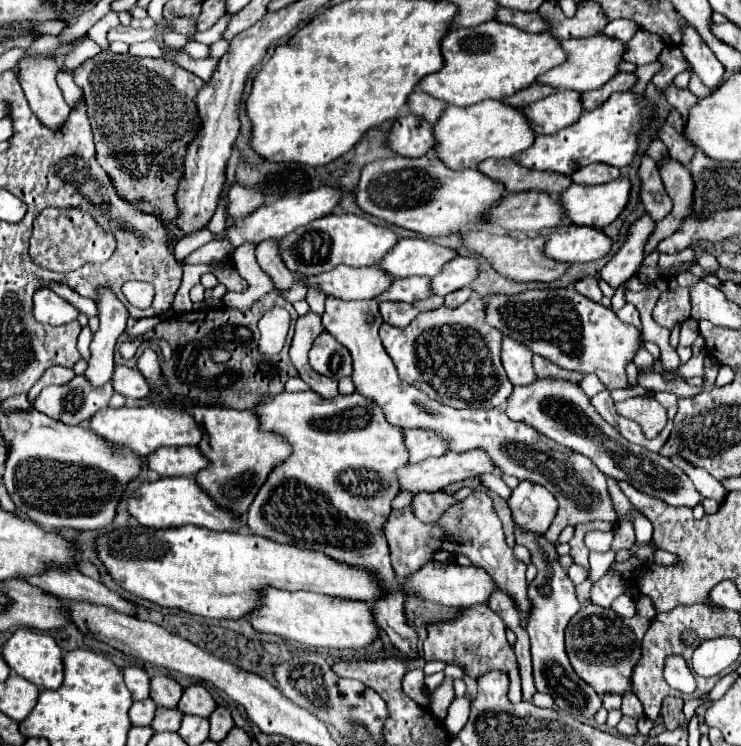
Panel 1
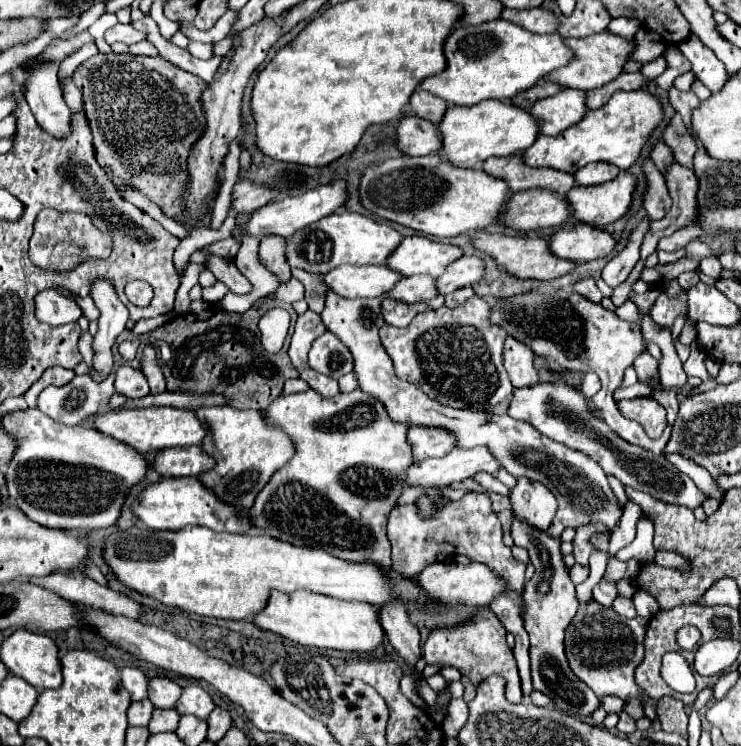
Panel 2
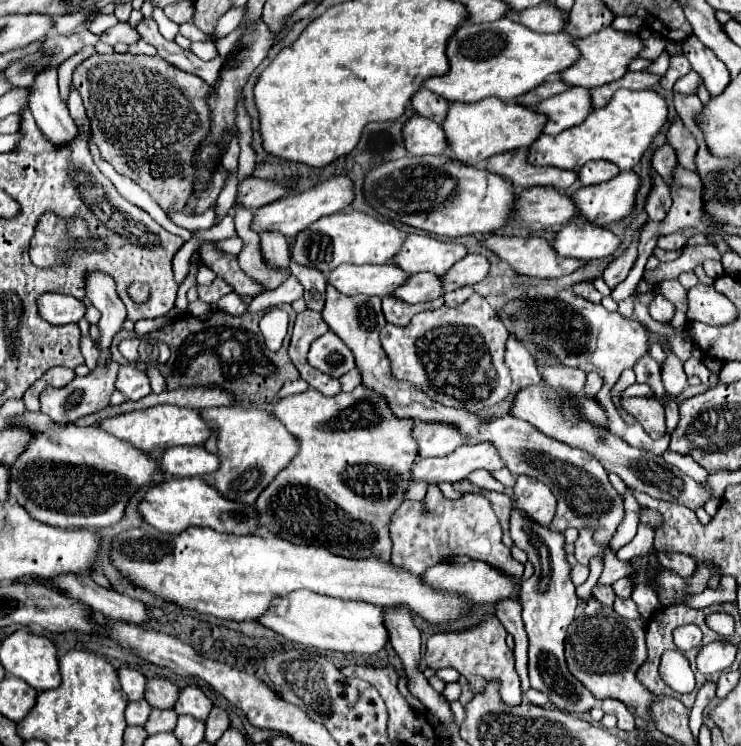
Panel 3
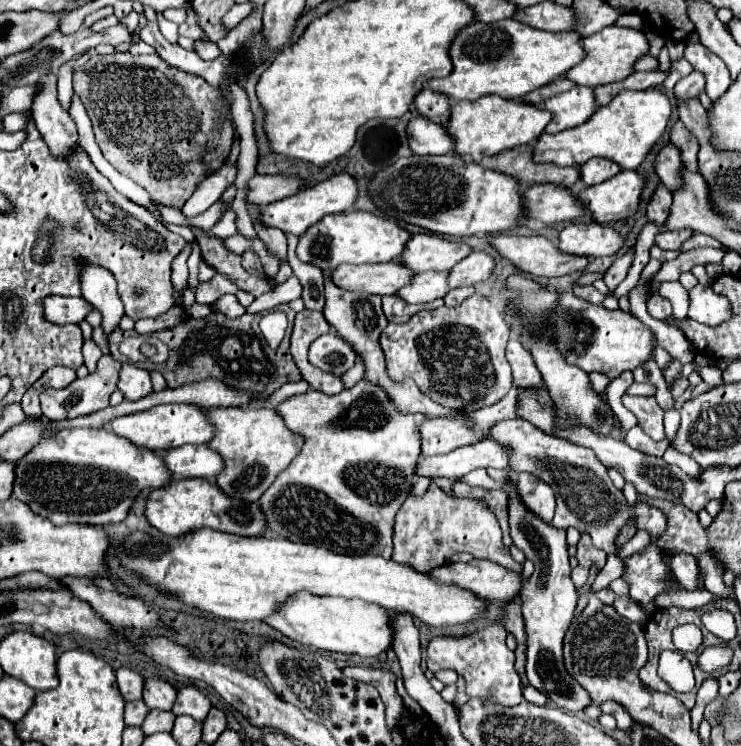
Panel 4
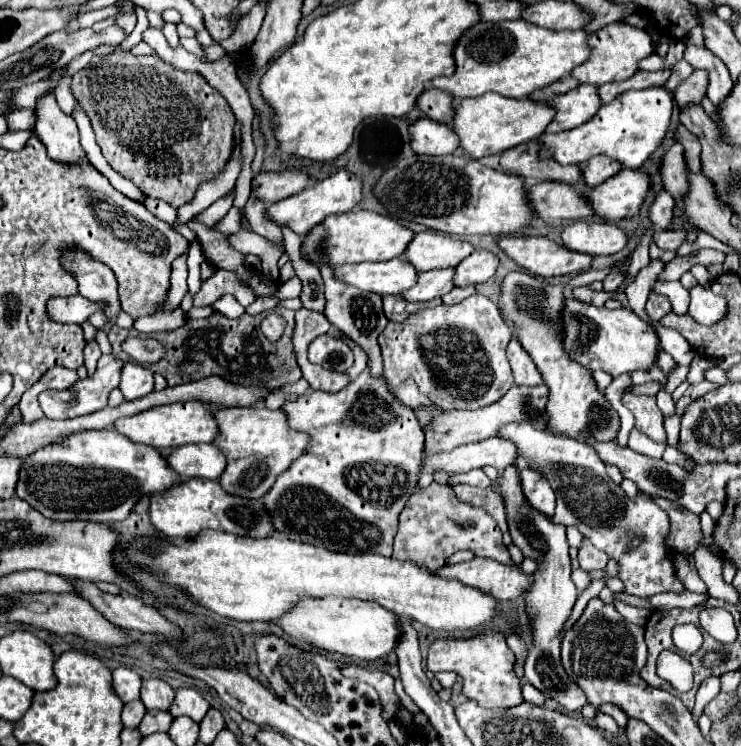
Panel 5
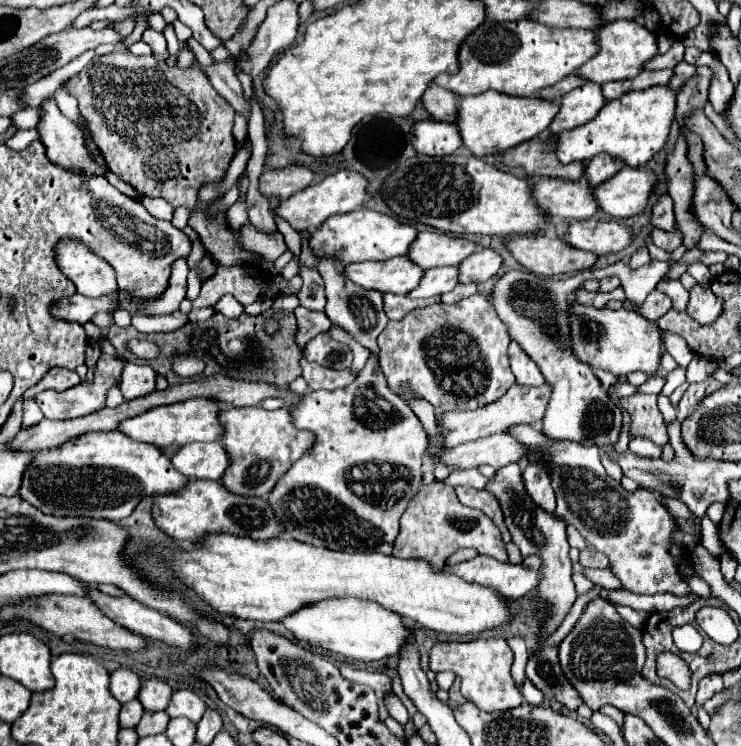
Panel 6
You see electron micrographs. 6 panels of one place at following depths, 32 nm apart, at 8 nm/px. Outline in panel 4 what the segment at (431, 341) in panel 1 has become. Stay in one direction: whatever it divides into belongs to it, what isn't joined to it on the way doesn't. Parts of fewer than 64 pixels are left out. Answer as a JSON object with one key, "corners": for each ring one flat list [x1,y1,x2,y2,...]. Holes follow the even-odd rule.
{"corners":[[474,294,454,308,440,306,434,310,420,310,416,316,412,316,412,320,408,320,408,324,390,322,380,334,380,346,386,356,386,372,394,382,402,382,406,380,406,376,412,376,420,392,424,392,438,404,444,404,444,408,478,410,502,400,512,388,510,364,504,356,508,338,510,328,504,322,504,312,490,304,488,298]]}

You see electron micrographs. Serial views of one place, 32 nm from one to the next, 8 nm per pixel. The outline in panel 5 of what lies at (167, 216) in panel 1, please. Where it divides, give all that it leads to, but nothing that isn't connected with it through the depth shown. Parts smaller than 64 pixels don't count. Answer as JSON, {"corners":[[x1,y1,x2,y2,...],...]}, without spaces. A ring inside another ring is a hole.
{"corners":[[112,52,108,56,94,56,86,68,74,74,70,88,90,118,96,142,108,164,150,198,166,200,174,208,192,202,198,186,204,180,216,178,232,156,236,120,228,102,202,74,176,70,158,60,156,54,134,56,132,52]]}

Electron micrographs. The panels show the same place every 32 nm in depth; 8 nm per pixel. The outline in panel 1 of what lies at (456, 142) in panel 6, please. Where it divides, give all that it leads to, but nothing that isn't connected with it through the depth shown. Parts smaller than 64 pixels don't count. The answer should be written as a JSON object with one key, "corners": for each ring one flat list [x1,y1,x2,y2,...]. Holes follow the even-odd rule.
{"corners":[[412,114,400,116,388,136,388,146,396,154,408,158,420,158,432,152,434,142,436,138,432,140,432,124]]}

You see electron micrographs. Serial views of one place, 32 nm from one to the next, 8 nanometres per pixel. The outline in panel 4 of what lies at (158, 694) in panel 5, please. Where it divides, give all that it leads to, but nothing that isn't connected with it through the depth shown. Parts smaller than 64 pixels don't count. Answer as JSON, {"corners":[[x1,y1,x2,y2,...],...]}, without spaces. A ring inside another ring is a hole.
{"corners":[[146,680,144,682,144,702,148,708,170,710,176,700,176,688,162,680]]}

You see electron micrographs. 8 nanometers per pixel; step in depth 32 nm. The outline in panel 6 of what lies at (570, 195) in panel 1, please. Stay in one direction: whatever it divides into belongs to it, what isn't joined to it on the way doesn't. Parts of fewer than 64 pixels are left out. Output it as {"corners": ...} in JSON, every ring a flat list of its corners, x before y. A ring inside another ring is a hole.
{"corners":[[622,168,616,176,596,186,594,196,602,212,612,218,630,218,646,208,656,188,656,174,650,168]]}

